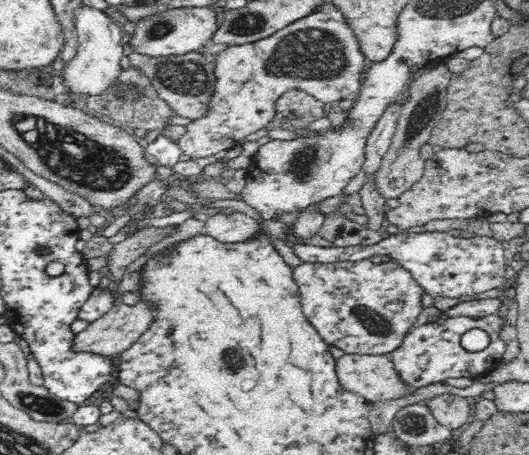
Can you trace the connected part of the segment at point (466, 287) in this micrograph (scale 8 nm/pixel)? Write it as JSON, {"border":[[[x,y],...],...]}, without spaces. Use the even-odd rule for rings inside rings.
{"border":[[[397,232],[387,235],[377,244],[346,247],[319,247],[291,243],[295,256],[303,263],[338,263],[341,261],[357,262],[373,256],[388,256],[391,261],[400,264],[420,287],[434,299],[436,297],[459,298],[466,295],[479,295],[488,290],[505,287],[505,268],[510,259],[497,238],[475,236],[463,238],[452,236],[448,232]]]}

